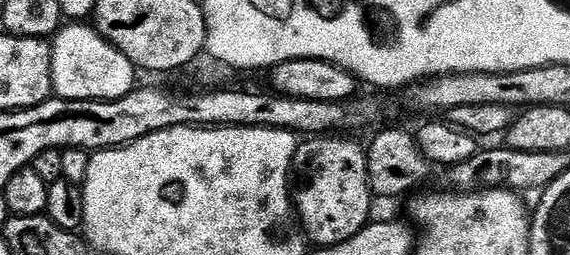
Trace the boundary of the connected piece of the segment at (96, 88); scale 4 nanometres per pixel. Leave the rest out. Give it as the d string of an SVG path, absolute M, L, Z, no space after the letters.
M64 26L54 36L51 43L51 85L58 98L72 99L75 103L108 103L136 90L135 74L137 74L137 68L129 61L129 57L125 57L125 53L121 53L109 40L104 39L98 33L75 35L75 31L71 27L74 26Z

